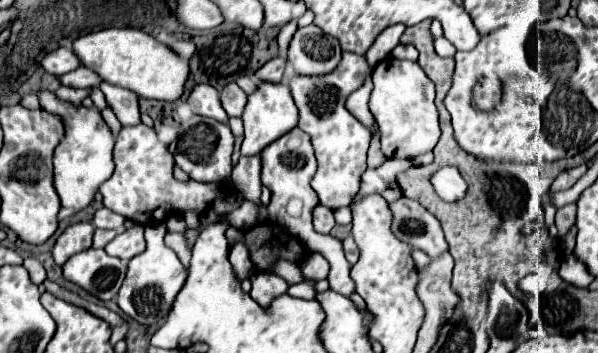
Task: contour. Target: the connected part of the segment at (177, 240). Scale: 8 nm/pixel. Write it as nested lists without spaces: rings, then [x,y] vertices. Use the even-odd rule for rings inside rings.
[[[168,232],[168,248],[172,248],[180,262],[184,266],[188,266],[188,260],[190,260],[190,248],[188,248],[188,238],[184,232]]]

